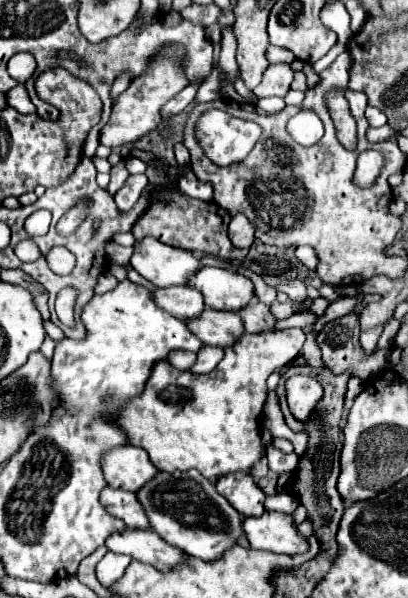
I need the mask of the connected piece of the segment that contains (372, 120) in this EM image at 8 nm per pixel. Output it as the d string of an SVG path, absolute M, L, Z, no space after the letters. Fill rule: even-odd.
M374 106L366 108L366 118L368 118L369 126L374 126L374 128L378 128L378 126L382 126L383 122L387 122L385 114Z

